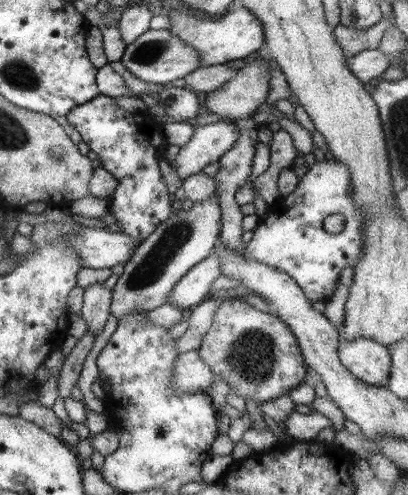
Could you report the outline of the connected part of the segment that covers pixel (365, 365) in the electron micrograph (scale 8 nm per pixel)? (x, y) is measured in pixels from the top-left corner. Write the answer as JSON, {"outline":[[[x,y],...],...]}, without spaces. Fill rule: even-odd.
{"outline":[[[365,338],[342,340],[338,345],[338,357],[359,380],[379,387],[388,383],[392,358],[388,348],[376,341]]]}

